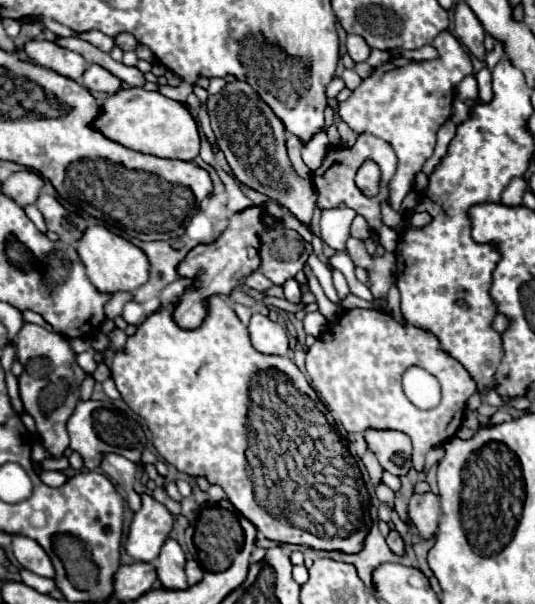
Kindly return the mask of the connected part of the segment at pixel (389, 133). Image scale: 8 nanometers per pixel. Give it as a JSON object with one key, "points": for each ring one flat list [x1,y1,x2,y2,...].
{"points":[[441,32,433,40,433,46,439,52,437,60,415,62,407,58,393,58,375,68,375,72,353,90,351,98,341,102,337,108,341,120,347,122,355,134,373,132,393,146,399,158,397,172,389,184,393,210,401,208,401,200,411,190,413,176,423,168,425,160,433,156,437,130,451,116,453,90,457,82,473,74,469,54,453,34]]}

